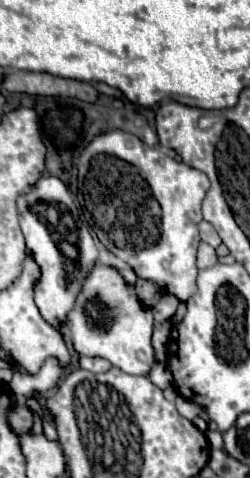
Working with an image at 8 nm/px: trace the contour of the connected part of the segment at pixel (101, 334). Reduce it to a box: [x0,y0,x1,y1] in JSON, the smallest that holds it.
[67,261,155,375]

